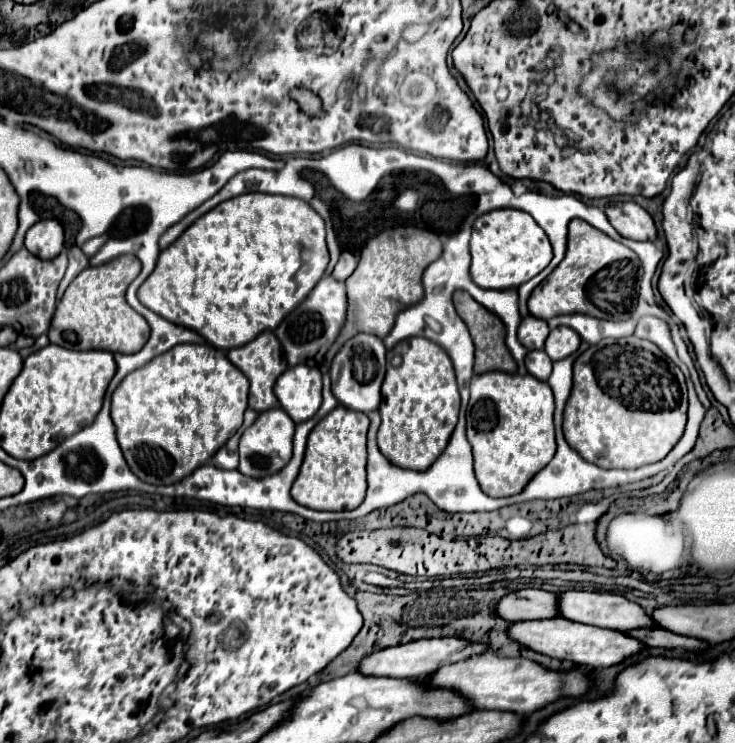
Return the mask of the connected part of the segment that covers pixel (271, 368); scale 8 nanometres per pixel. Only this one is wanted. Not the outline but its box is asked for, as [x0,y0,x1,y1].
[227,332,287,412]

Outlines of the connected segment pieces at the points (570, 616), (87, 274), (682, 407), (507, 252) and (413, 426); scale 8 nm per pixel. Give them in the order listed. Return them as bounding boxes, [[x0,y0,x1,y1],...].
[[559,590,659,632],[49,254,149,354],[563,336,687,468],[471,210,553,290],[377,338,459,470]]

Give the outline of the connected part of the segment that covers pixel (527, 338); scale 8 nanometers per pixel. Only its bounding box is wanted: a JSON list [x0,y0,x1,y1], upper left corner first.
[517,316,549,350]

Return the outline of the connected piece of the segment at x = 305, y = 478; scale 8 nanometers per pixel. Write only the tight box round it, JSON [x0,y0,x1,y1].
[291,406,369,512]

